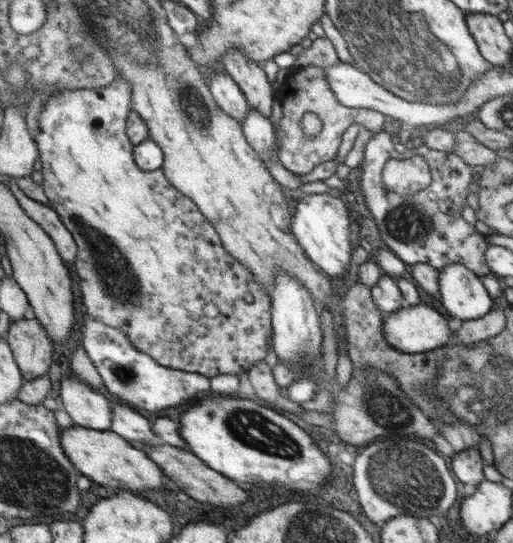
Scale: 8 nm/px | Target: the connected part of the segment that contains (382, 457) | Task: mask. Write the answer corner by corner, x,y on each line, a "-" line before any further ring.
379,442
365,448
353,465
353,482
367,518
383,524
394,516
429,517
449,510
457,500
457,484
442,455
425,442

